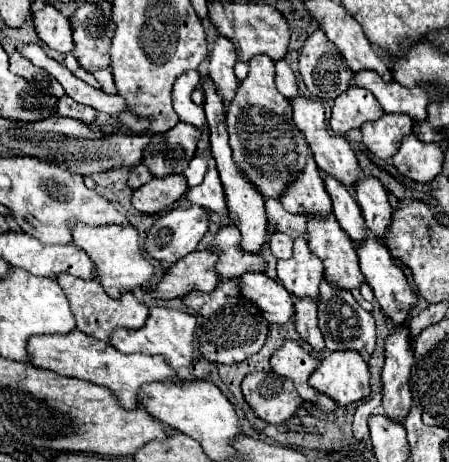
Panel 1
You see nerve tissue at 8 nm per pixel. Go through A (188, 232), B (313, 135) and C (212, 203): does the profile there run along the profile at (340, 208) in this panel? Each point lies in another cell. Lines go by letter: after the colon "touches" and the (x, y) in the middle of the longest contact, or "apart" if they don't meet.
A: apart
B: touches (338, 181)
C: apart

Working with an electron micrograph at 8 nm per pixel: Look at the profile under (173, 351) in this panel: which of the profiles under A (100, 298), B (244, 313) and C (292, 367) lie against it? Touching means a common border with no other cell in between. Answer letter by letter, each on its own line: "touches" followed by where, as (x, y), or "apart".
A: touches (128, 328)
B: touches (195, 337)
C: apart

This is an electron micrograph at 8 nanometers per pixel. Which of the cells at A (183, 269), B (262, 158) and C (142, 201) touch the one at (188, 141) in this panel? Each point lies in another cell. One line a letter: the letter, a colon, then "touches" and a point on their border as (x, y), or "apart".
A: apart
B: apart
C: touches (166, 175)

